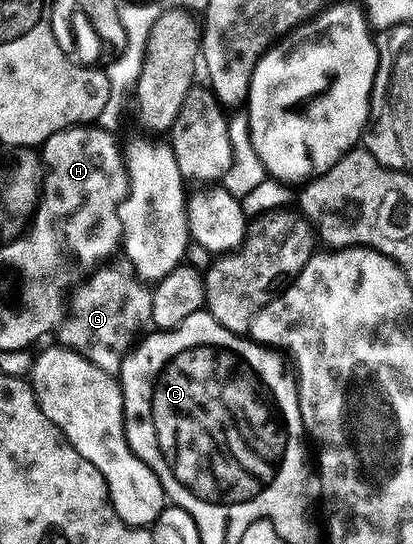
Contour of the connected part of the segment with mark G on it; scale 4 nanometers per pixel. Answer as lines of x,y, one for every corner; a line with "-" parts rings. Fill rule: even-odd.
120,260
116,266
110,266
98,269
101,271
85,286
74,291
69,302
69,317
59,327
57,337
67,349
76,350
82,358
88,358
94,366
115,376
137,339
152,325
151,290
148,283
137,277
130,262

